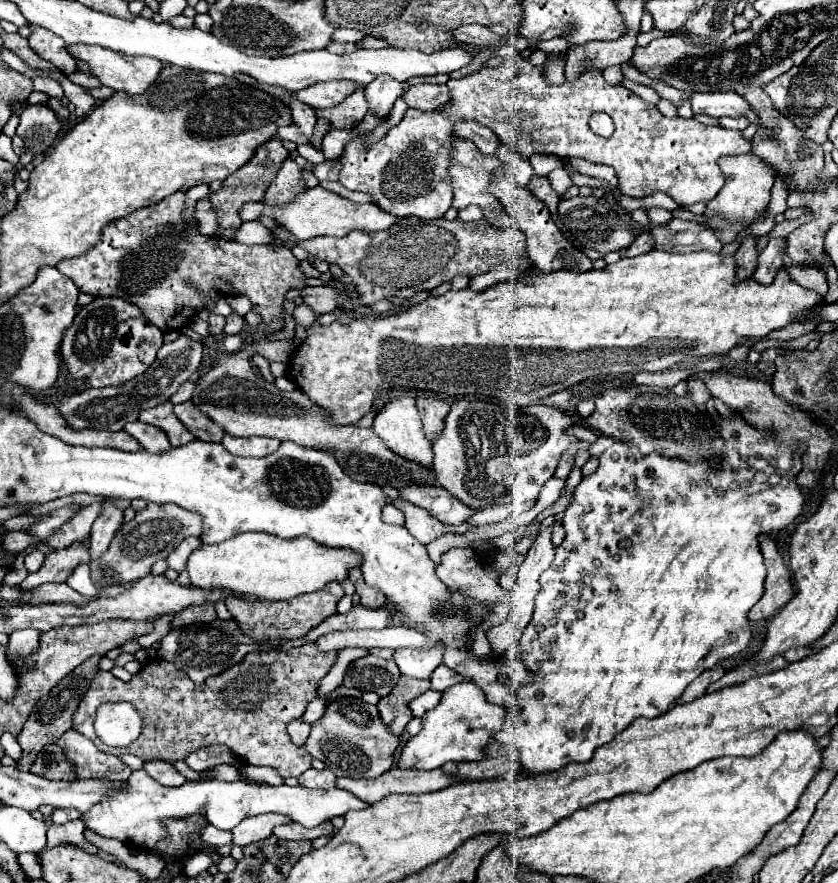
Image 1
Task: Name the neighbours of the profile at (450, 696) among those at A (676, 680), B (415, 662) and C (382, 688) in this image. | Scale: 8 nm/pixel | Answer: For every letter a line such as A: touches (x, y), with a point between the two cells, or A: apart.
A: touches (485, 694)
B: apart
C: apart

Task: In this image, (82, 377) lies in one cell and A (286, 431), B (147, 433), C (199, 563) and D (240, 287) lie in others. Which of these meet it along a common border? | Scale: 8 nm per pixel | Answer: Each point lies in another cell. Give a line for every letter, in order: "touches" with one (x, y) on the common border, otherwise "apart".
A: apart
B: apart
C: apart
D: touches (137, 308)

